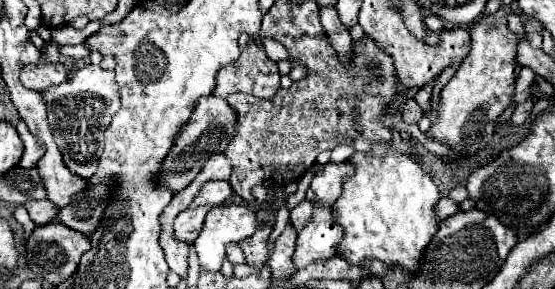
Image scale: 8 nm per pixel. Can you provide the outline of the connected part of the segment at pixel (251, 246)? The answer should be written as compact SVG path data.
M257 227L257 231L253 233L253 237L249 237L247 241L241 241L241 249L247 253L247 263L249 265L259 265L267 261L267 239L269 239L271 227Z

